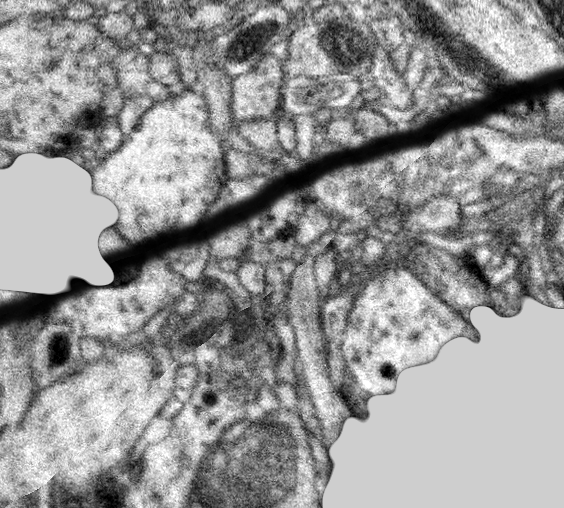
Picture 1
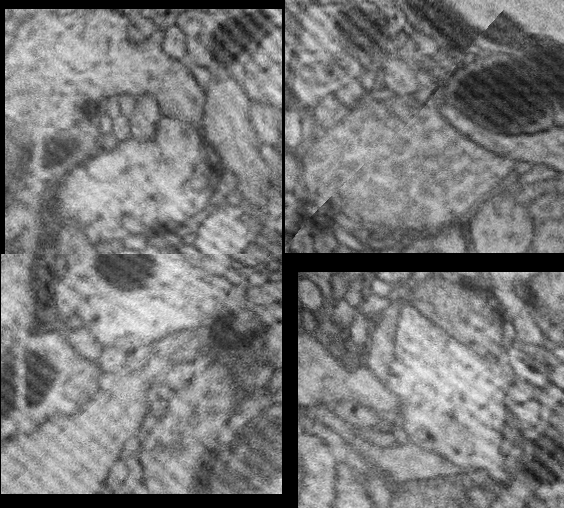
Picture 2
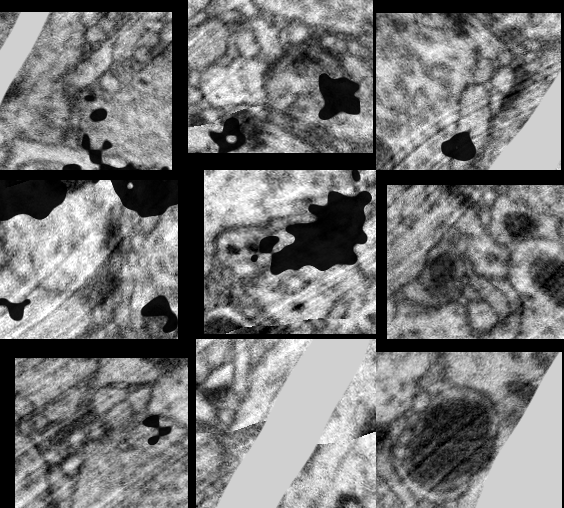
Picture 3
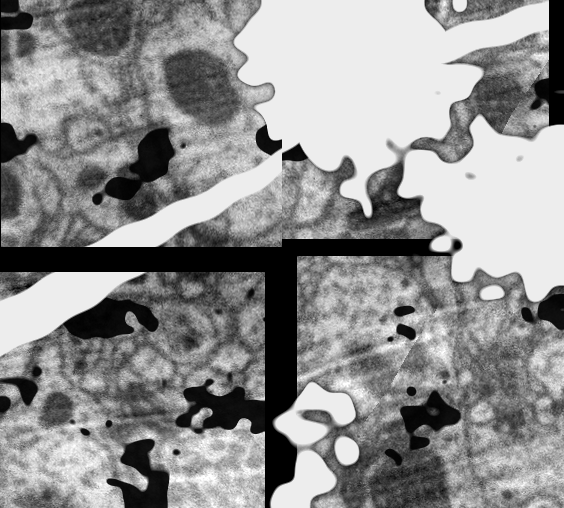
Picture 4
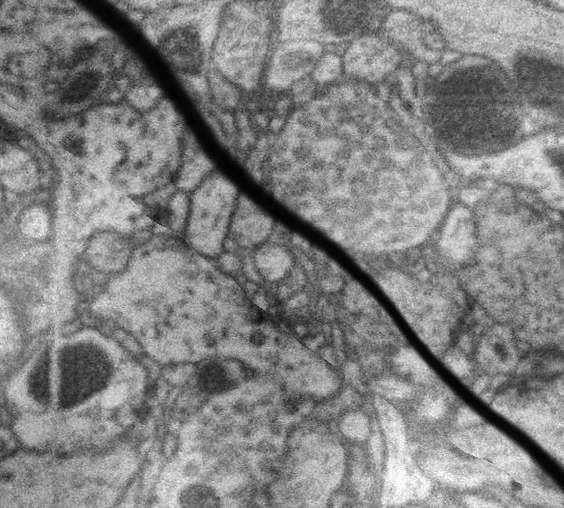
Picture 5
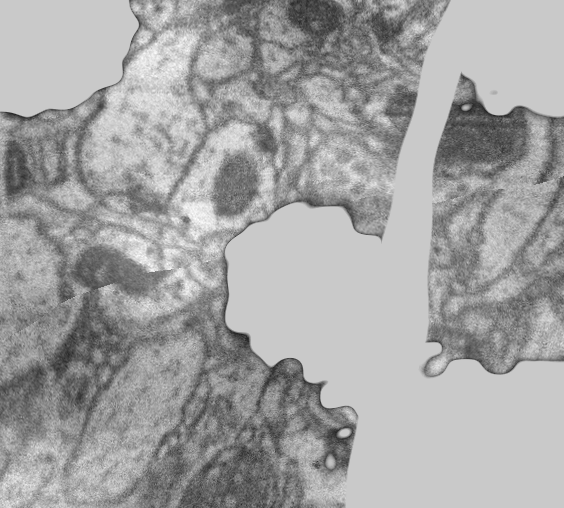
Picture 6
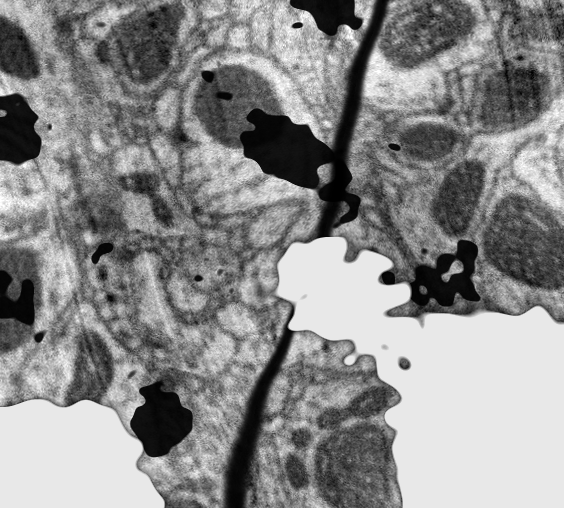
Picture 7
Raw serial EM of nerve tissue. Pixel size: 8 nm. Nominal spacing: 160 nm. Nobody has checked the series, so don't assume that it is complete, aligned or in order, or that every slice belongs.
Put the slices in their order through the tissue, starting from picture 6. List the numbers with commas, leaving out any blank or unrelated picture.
6, 1, 2, 5, 3, 7, 4

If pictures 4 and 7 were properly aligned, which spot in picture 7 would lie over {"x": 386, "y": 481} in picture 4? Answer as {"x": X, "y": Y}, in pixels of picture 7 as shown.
{"x": 319, "y": 460}

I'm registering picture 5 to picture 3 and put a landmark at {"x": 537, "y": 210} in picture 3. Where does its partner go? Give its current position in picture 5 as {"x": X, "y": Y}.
{"x": 184, "y": 41}

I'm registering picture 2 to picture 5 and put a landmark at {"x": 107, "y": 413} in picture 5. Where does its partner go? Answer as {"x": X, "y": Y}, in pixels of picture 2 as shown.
{"x": 73, "y": 404}

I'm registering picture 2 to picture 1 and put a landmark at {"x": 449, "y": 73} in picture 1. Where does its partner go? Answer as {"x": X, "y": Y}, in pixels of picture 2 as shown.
{"x": 445, "y": 49}

